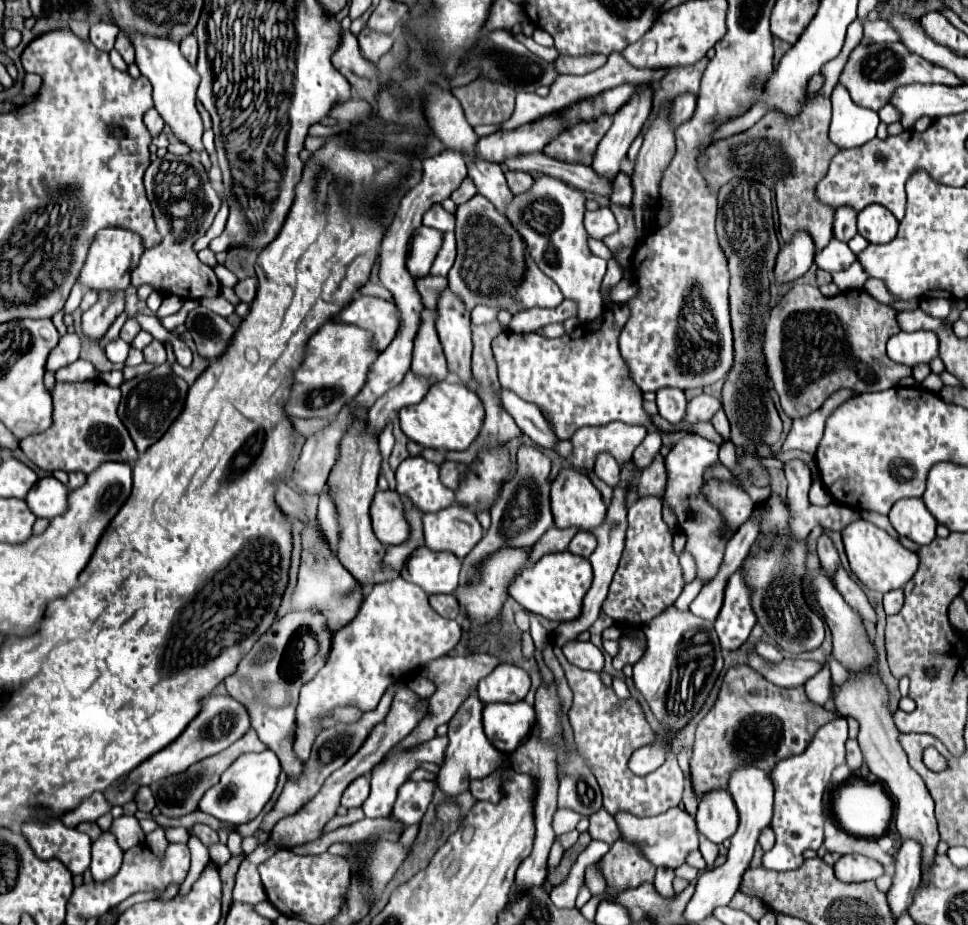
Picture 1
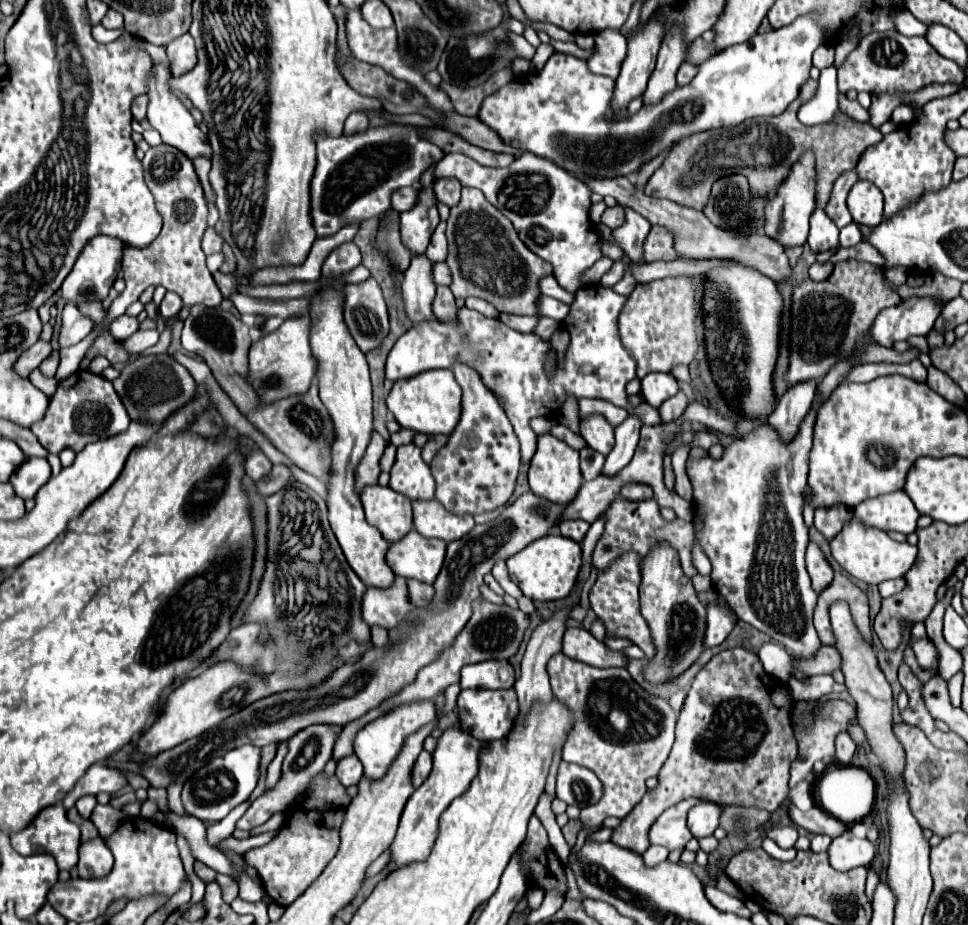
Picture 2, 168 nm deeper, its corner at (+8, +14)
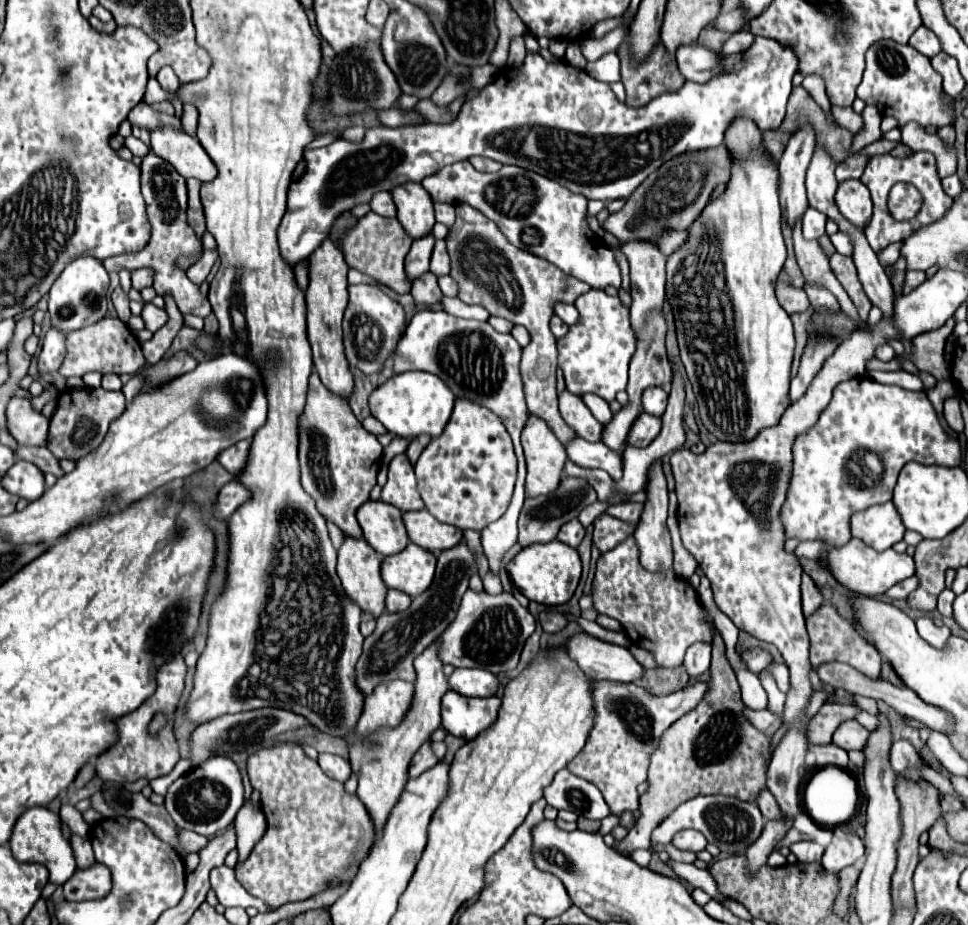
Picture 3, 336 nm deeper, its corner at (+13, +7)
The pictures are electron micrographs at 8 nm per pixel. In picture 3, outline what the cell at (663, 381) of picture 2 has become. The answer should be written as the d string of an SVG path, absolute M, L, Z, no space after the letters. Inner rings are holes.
M649 387L643 391L643 411L651 415L663 415L667 407L667 393L661 387Z

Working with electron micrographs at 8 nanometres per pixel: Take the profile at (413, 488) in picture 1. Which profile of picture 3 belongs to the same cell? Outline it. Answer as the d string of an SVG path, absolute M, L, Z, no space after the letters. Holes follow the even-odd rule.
M397 455L389 463L389 479L383 487L381 499L385 503L395 505L401 511L423 509L423 499L417 489L417 479L413 465L409 463L407 455Z

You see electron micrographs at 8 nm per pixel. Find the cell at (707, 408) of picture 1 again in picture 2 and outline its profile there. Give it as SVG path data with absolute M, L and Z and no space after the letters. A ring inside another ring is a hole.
M678 392L676 396L668 398L668 400L658 408L658 412L660 412L660 418L664 420L664 424L668 424L668 422L674 422L676 418L680 418L680 416L684 414L686 406L688 406L688 398L684 396L684 392Z

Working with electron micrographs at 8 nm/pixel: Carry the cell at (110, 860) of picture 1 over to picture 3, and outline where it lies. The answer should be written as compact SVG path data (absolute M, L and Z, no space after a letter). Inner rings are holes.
M93 863L87 869L75 871L75 875L63 885L67 901L101 899L111 889L111 871L103 863Z

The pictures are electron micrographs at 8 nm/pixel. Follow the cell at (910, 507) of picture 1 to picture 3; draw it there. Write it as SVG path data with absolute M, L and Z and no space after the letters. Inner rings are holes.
M887 501L855 513L851 517L851 535L875 547L877 551L883 551L903 539L905 525L895 505Z

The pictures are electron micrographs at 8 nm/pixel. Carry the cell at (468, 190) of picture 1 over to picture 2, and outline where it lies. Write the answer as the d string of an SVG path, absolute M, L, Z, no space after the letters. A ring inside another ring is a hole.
M440 178L434 182L434 192L436 192L436 198L446 204L448 208L456 206L460 202L460 182L454 180L454 178Z

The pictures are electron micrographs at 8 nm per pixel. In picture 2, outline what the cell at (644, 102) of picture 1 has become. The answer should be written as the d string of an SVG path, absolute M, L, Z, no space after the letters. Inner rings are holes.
M650 18L648 24L644 24L644 32L636 32L636 36L628 40L626 60L622 64L620 76L616 78L616 90L612 100L616 110L626 108L632 98L644 94L646 82L656 64L662 38L664 38L664 24L654 22Z

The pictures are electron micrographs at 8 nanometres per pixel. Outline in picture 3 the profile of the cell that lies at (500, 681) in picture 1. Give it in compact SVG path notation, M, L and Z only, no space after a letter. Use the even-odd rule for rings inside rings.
M455 669L449 685L465 697L491 697L499 689L499 677L485 669Z

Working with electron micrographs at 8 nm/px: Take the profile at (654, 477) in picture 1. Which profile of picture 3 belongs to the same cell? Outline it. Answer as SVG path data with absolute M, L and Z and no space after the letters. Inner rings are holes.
M623 501L623 503L615 503L607 509L609 515L615 515L619 519L625 521L639 521L641 513L643 513L643 503L635 503L635 501Z

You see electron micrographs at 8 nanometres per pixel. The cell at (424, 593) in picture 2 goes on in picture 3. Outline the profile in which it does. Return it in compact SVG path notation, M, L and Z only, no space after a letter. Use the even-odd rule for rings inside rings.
M389 589L385 603L387 603L387 611L389 611L389 613L399 613L399 611L405 611L405 609L411 605L411 597L405 595L403 591Z

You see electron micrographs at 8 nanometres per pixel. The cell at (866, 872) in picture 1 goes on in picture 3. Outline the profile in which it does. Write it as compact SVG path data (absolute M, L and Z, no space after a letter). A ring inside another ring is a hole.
M845 835L845 837L833 837L833 841L827 845L823 853L823 869L829 873L839 873L841 869L855 865L865 853L863 841L857 835Z

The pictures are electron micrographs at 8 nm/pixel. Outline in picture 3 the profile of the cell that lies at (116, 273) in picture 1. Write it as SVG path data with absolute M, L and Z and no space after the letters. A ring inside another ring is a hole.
M79 257L75 259L75 263L69 263L63 269L63 275L59 275L59 279L53 283L49 291L49 315L53 327L59 327L61 331L67 333L105 317L107 287L109 287L109 275L103 267L103 261L95 257Z

